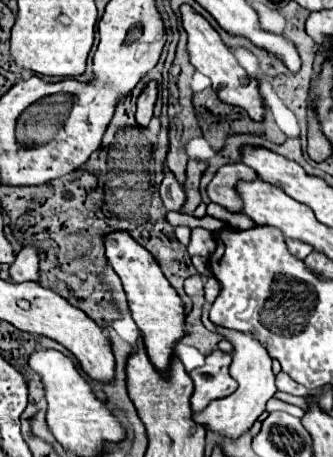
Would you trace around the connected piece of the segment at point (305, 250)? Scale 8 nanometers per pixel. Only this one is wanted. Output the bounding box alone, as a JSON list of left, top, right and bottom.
[286,240,314,260]

